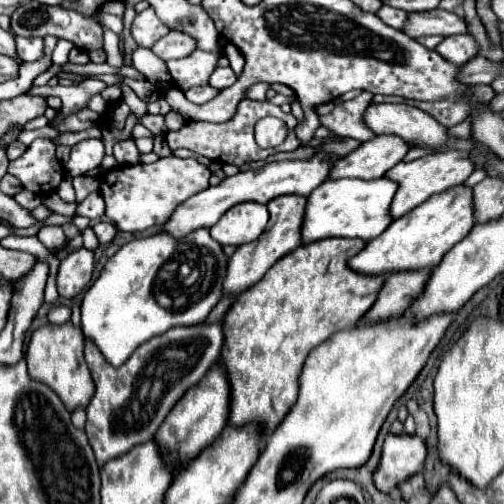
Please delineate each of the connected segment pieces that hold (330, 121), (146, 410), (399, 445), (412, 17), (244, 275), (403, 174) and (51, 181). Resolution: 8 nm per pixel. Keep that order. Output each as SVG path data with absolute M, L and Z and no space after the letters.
M362 92L354 100L336 104L330 114L320 116L320 126L328 128L334 136L350 136L360 142L374 138L376 134L372 130L368 130L366 124L362 122L362 114L368 108L372 98L374 96L370 92Z
M222 320L212 324L202 322L198 326L178 326L138 346L124 366L114 368L106 362L94 342L86 338L84 358L96 384L96 394L90 402L90 408L86 408L86 436L90 430L88 442L100 468L108 460L118 458L134 446L154 438L172 406L184 396L188 388L202 380L214 362L218 362L222 342Z
M388 434L382 446L380 464L372 474L376 490L388 494L394 486L422 470L426 458L426 442L418 436Z
M430 10L430 12L414 12L408 14L406 26L402 26L402 32L410 38L440 34L440 36L454 36L454 34L466 34L466 22L458 18L452 12L446 10Z
M278 196L274 198L270 204L266 204L268 212L270 212L270 220L264 234L250 242L250 244L242 244L238 246L238 250L234 252L234 256L228 260L228 274L224 280L224 294L234 292L240 294L244 290L248 290L250 286L254 286L264 274L266 270L280 260L282 256L286 256L288 252L292 252L294 248L298 248L298 226L302 226L302 214L306 210L306 198L304 196Z
M448 150L448 152L442 152L442 154L430 154L430 156L412 160L410 164L408 164L408 162L396 164L396 166L386 174L386 178L398 182L398 192L396 192L396 196L394 196L394 200L392 200L392 206L390 206L392 218L404 216L404 214L410 212L412 208L416 208L418 204L422 204L424 200L428 200L432 194L444 192L444 190L448 190L450 186L456 186L456 184L466 182L466 178L472 174L474 166L476 166L474 160L472 160L470 154L466 154L464 150Z
M48 138L34 140L28 150L14 162L8 172L16 176L26 190L34 194L50 194L64 180L64 166L56 160L56 146Z

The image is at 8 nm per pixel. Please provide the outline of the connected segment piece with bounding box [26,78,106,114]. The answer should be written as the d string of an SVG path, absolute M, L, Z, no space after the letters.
M88 78L88 80L82 80L74 86L44 86L44 88L36 88L32 85L32 88L26 92L26 94L34 94L34 96L60 96L62 100L62 114L72 114L74 110L80 110L82 106L88 104L88 98L94 96L94 94L100 94L102 90L106 88L104 82L100 82L98 78Z

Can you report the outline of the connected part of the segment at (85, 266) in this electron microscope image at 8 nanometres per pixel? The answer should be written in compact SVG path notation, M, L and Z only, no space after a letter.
M86 248L72 250L64 260L60 260L56 274L56 288L62 298L74 298L92 280L94 272L94 252Z

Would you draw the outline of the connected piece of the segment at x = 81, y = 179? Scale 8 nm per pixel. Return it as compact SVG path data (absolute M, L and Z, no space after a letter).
M76 176L72 178L76 190L76 202L82 202L88 194L98 192L98 178L96 176Z

